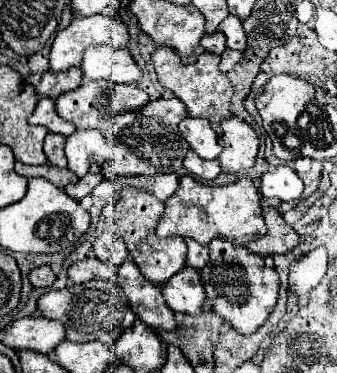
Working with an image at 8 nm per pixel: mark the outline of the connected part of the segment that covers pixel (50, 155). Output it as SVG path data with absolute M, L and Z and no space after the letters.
M49 132L49 134L45 136L45 146L43 146L45 156L47 156L47 160L49 160L51 164L61 166L61 168L67 164L63 146L65 146L65 136L59 136L59 134L55 134L55 132Z

